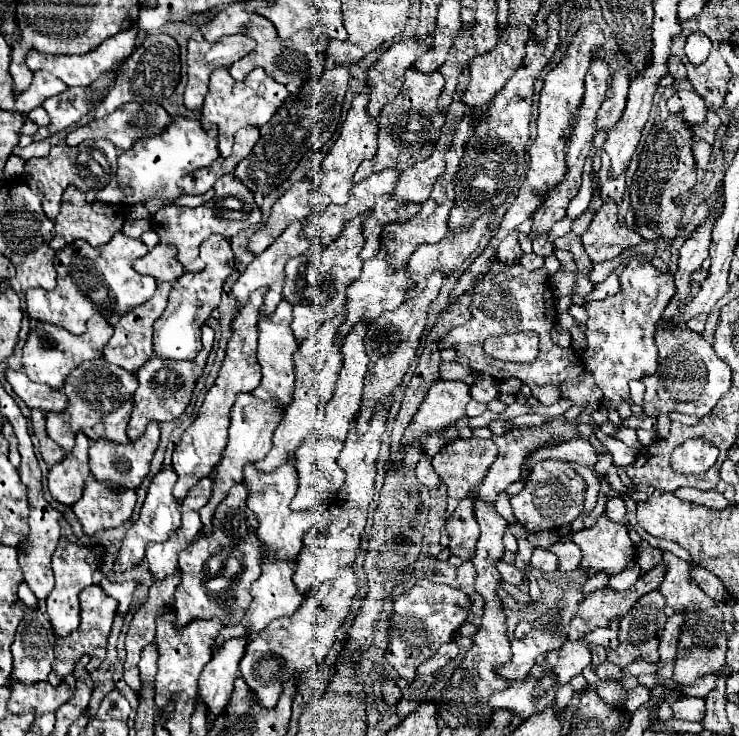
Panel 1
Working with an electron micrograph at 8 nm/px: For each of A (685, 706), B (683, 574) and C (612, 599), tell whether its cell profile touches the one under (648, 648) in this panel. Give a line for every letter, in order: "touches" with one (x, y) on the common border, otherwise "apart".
A: apart
B: touches (662, 595)
C: touches (636, 601)

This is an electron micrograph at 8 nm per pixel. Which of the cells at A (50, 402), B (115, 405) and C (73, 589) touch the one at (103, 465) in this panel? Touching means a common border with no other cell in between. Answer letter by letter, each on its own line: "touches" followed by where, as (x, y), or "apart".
A: apart
B: touches (111, 441)
C: apart

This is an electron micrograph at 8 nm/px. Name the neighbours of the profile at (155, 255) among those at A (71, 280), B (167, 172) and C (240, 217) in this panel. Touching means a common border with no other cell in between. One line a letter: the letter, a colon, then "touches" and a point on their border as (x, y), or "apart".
A: touches (141, 273)
B: apart
C: touches (174, 254)

